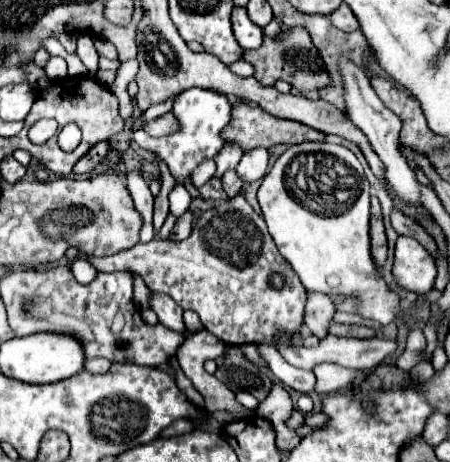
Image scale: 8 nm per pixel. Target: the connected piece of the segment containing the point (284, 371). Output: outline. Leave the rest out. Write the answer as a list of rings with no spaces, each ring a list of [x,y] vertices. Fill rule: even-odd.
[[[260,342],[256,344],[256,350],[260,354],[260,358],[268,364],[270,372],[276,376],[278,382],[282,382],[284,386],[296,390],[296,392],[302,392],[302,394],[308,394],[314,390],[314,372],[308,372],[308,370],[300,370],[300,368],[294,368],[290,366],[274,346],[266,344],[266,342]]]

